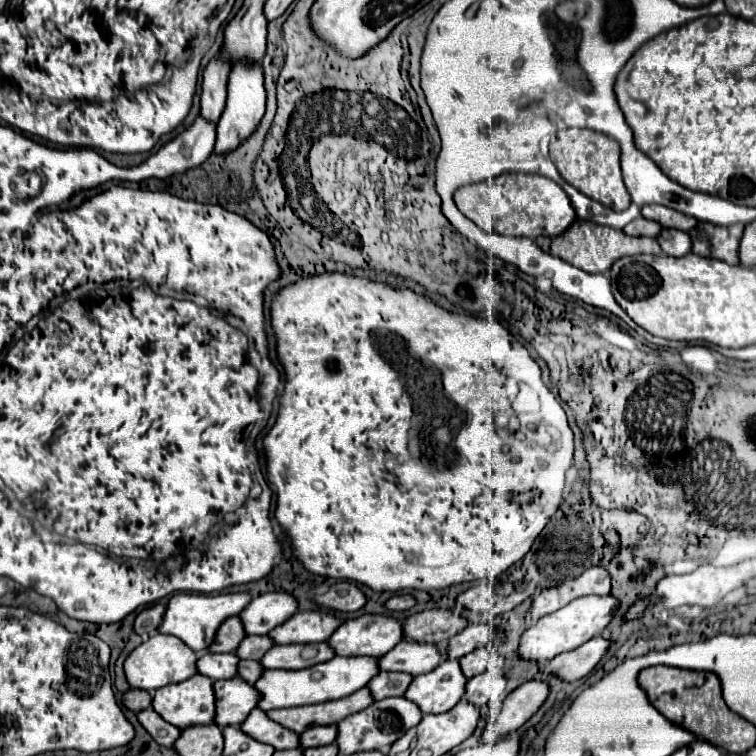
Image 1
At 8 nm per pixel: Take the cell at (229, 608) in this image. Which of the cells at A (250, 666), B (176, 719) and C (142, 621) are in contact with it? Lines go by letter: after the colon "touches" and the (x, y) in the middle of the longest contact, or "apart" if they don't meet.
A: apart
B: apart
C: touches (160, 621)

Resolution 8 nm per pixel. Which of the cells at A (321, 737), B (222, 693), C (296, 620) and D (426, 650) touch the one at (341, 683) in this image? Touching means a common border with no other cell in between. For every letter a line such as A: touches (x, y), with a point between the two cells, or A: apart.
A: apart
B: touches (258, 695)
C: apart
D: touches (378, 665)

